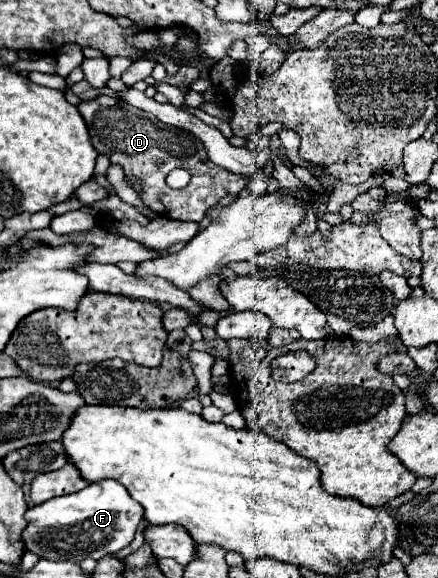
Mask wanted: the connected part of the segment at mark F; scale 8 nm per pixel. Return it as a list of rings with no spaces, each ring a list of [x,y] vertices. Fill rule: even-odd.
[[[106,478],[86,486],[80,492],[52,498],[40,506],[30,508],[26,512],[28,528],[24,530],[22,538],[26,550],[36,552],[40,558],[82,562],[88,556],[100,560],[104,554],[114,554],[126,548],[134,540],[142,518],[144,508],[130,498],[128,490],[120,482]]]

